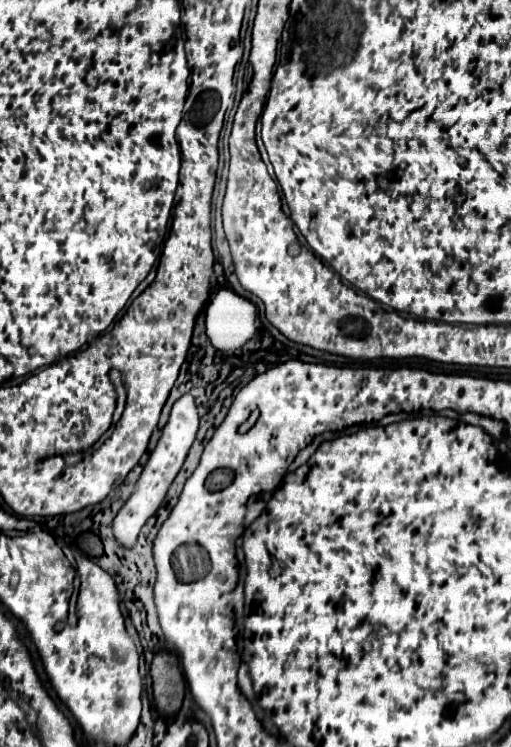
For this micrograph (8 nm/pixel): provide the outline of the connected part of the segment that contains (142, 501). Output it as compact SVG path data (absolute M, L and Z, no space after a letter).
M184 394L180 400L176 400L176 404L172 408L172 414L170 414L170 420L168 420L168 424L162 430L162 436L160 436L154 452L150 454L148 462L144 464L144 470L142 470L140 478L136 480L134 492L130 494L130 498L124 502L124 506L118 510L118 514L112 520L112 534L114 534L116 542L122 548L128 550L128 548L136 546L136 540L138 540L138 534L140 534L142 526L146 524L146 520L150 516L156 514L156 510L164 502L164 496L166 496L170 484L174 482L176 474L180 472L180 468L182 468L182 464L184 464L184 460L188 456L188 450L190 450L190 446L196 440L198 424L200 424L200 418L198 418L194 396L192 394Z

